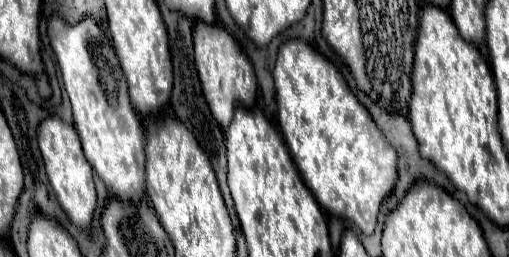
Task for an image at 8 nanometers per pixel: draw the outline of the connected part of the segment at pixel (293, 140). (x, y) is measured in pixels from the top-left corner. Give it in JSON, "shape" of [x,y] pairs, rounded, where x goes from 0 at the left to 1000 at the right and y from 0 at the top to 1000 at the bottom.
{"shape":[[[570,152],[550,183],[538,261],[538,323],[546,486],[601,728],[617,751],[633,813],[660,844],[688,852],[707,883],[715,914],[731,914],[739,891],[747,790],[778,720],[778,588],[758,549],[723,424],[688,354],[664,261],[617,198],[601,152]]]}

